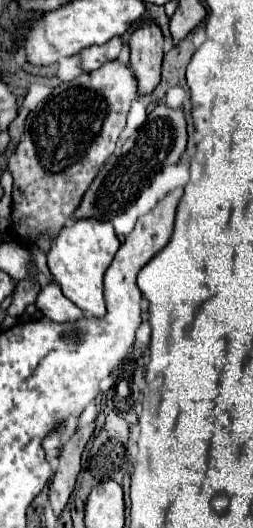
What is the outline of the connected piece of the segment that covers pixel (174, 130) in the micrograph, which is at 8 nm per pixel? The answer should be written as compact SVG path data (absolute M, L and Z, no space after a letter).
M160 103L152 109L146 123L124 143L122 155L102 167L102 171L96 175L88 191L84 193L78 209L74 211L74 221L78 219L96 219L96 221L112 221L116 215L126 213L138 199L138 193L146 189L154 175L162 171L162 167L178 163L188 143L188 131L186 131L186 117L184 109L170 109L166 103Z

